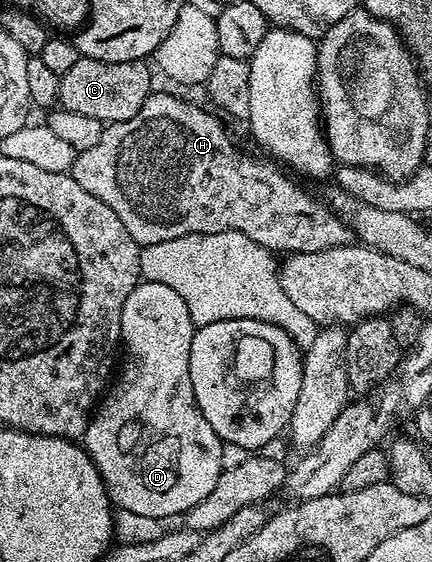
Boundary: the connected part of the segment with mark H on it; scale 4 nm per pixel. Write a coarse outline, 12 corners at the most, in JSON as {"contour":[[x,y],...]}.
{"contour":[[156,90],[70,174],[140,247],[241,232],[273,254],[347,224],[223,122]]}

